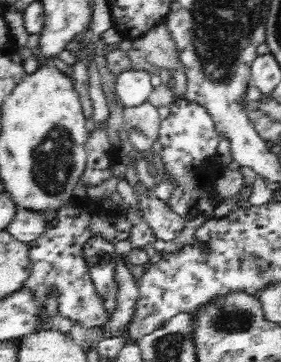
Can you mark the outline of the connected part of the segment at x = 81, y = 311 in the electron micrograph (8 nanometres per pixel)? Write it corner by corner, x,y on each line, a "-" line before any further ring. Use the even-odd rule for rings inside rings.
73,202
60,209
49,230
46,230
38,239
28,243
32,269
28,279
23,283
23,287
29,287
39,301
45,301
50,290
54,288
59,293
57,297
59,314
84,327
104,326
110,317
103,297
98,295
94,282
91,280
88,264
84,260
84,252
82,252
84,243
98,229
101,229
101,235
115,244
129,239
132,224
128,222
123,211
116,210
112,219
104,225
96,212
89,214
83,210
80,211

